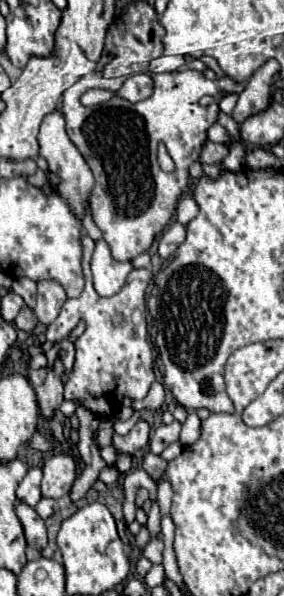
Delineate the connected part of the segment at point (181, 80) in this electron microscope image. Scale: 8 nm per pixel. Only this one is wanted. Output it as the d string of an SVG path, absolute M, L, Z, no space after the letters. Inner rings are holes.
M182 70L182 72L168 72L168 74L150 74L154 80L154 94L142 102L128 102L122 100L120 96L114 96L112 100L96 106L96 108L86 108L80 102L80 96L86 90L92 88L102 88L102 90L120 90L120 86L124 84L124 76L120 78L104 78L102 72L92 72L82 76L74 86L70 86L64 94L62 94L62 112L66 116L66 126L68 126L68 136L72 138L72 142L76 144L76 148L82 152L84 160L88 162L88 166L94 172L96 184L94 190L90 194L90 208L92 208L92 218L96 222L96 226L102 230L104 240L108 242L110 250L112 250L112 258L118 262L130 262L132 258L136 258L138 254L148 252L148 248L152 246L154 238L158 232L162 232L162 228L170 222L170 218L176 212L176 204L178 198L182 196L182 192L188 186L188 166L192 162L196 162L200 158L200 150L202 144L206 142L206 132L208 128L216 122L220 108L218 102L224 98L224 92L228 94L240 94L246 86L246 82L236 82L230 76L222 76L216 80L206 80L202 76L202 72L198 70ZM202 96L214 96L214 104L210 104L208 108L202 108L198 104L198 100ZM164 142L170 158L176 164L176 170L166 174L162 172L160 164L158 164L158 144Z

